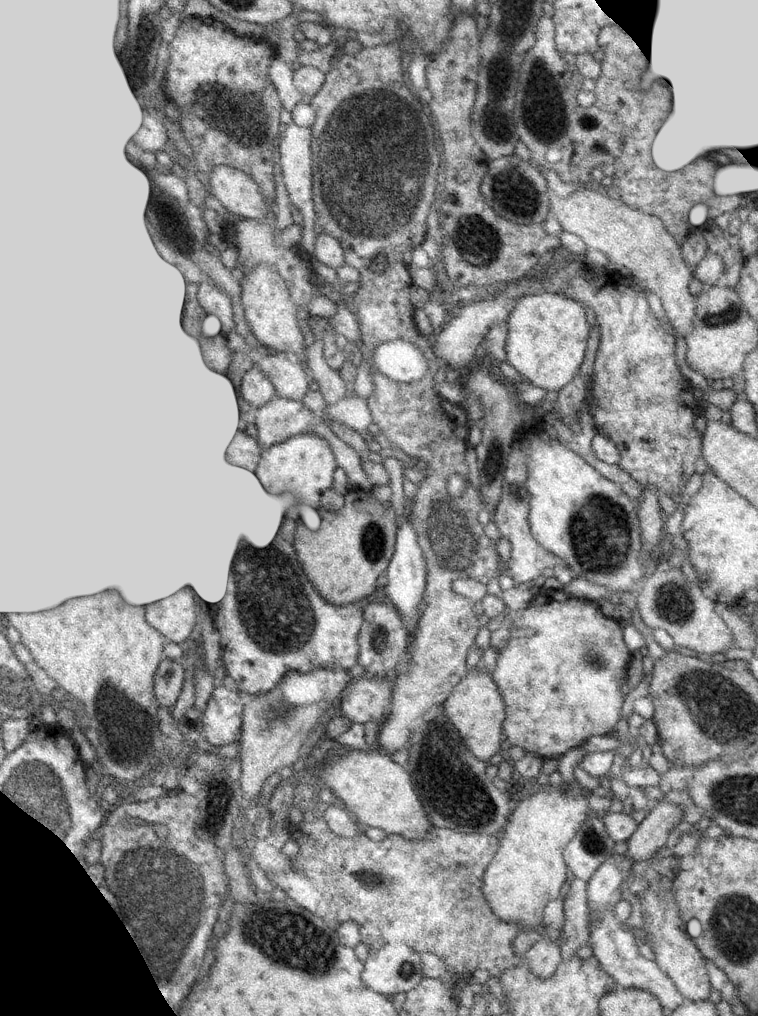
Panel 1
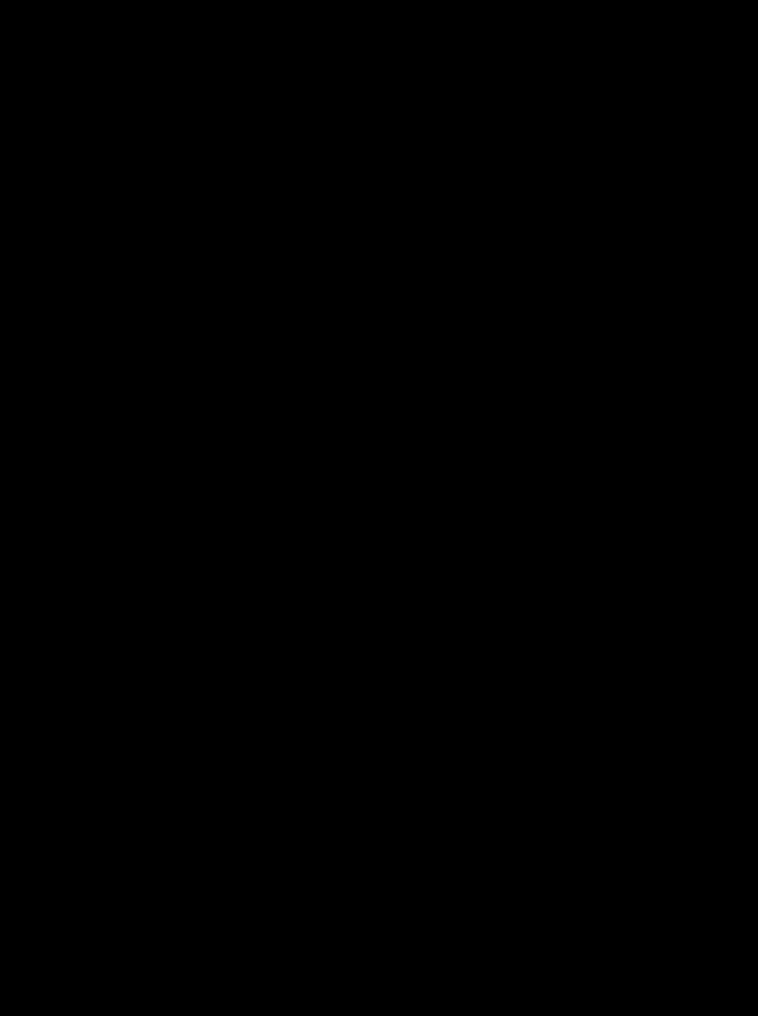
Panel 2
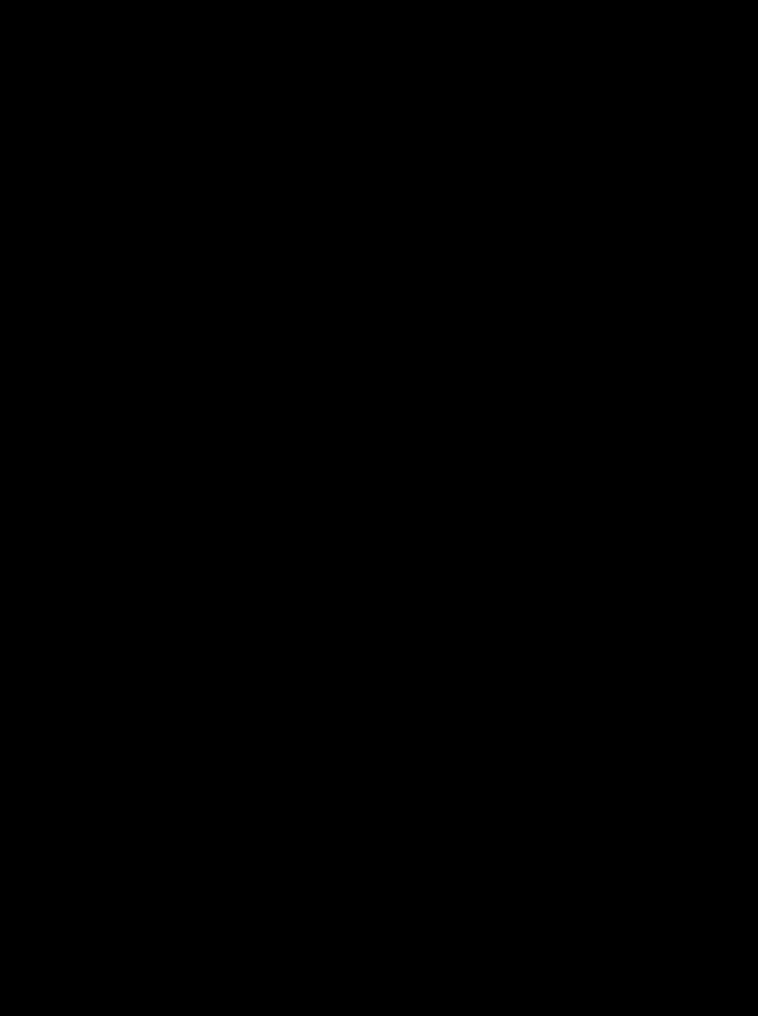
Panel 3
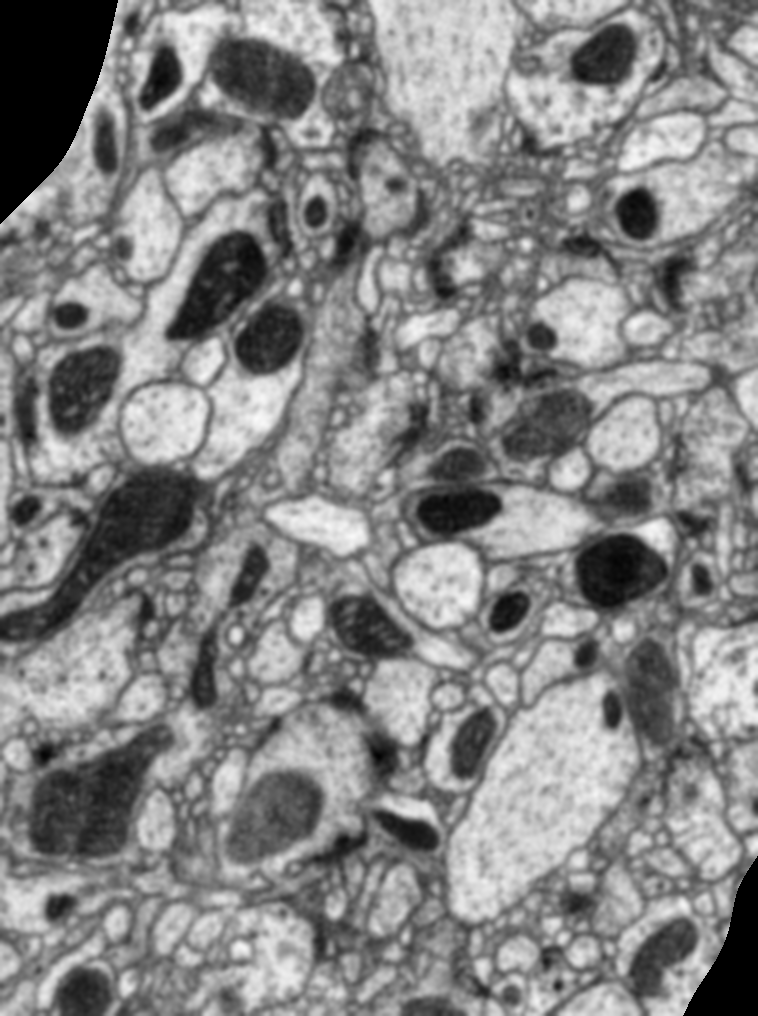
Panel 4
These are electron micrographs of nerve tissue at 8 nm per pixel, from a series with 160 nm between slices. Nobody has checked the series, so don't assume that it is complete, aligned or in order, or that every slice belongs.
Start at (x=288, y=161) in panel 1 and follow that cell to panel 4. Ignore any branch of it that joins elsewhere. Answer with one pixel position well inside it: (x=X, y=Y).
(x=143, y=702)

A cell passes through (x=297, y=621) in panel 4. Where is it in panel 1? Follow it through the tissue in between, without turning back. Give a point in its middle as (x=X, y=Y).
(x=288, y=376)

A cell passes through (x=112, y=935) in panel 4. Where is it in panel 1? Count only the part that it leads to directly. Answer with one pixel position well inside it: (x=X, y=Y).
(x=147, y=133)

